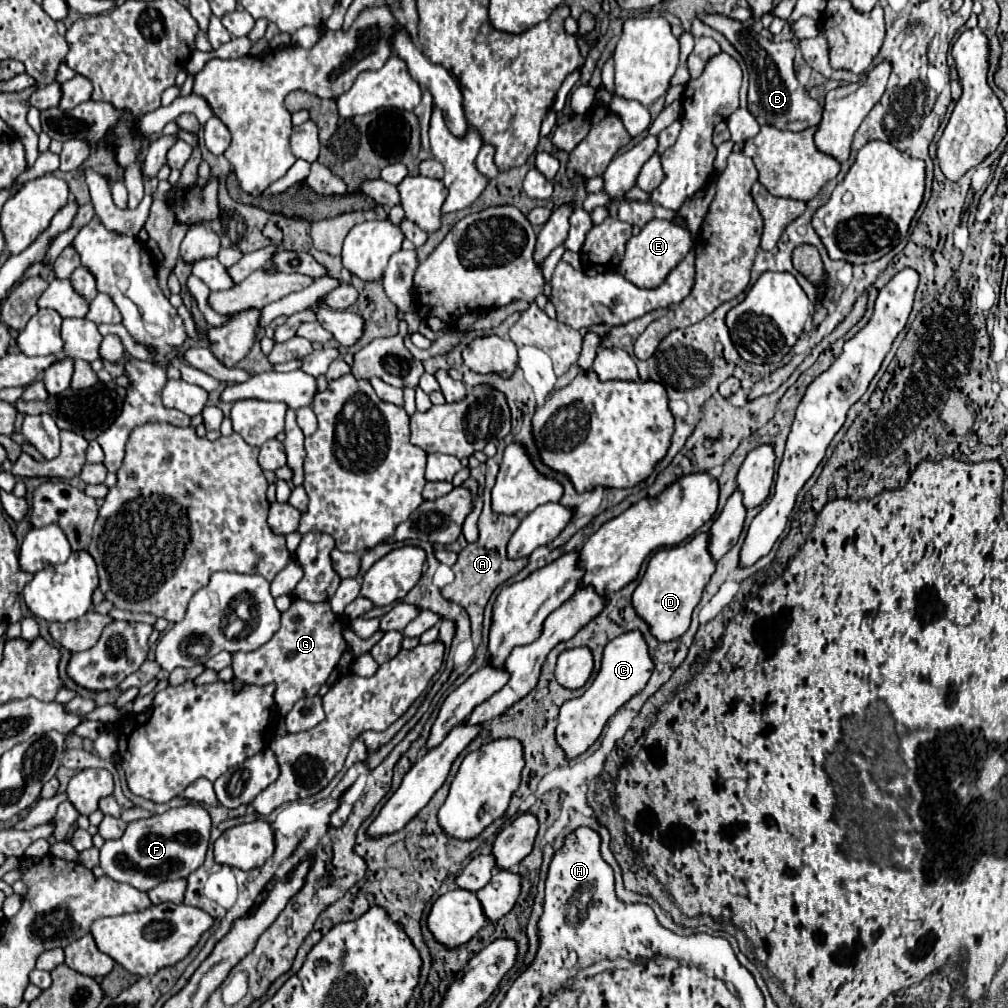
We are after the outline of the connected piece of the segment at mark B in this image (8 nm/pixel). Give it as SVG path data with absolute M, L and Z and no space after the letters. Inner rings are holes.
M707 14L705 24L711 28L719 30L725 34L725 38L737 48L737 52L743 54L747 68L749 68L749 112L755 116L759 124L769 124L777 126L779 130L793 130L801 132L809 126L815 126L821 122L821 112L823 106L813 100L805 88L799 86L795 68L793 68L793 58L797 52L797 46L791 40L783 42L773 42L763 36L757 36L751 28L745 28L741 22L731 20L729 16L723 14Z

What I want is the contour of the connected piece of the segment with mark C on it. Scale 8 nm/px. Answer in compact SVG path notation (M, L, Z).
M627 632L617 636L615 640L607 642L601 658L601 670L593 684L587 688L587 692L575 700L569 700L561 706L559 720L557 720L557 730L555 730L555 740L565 752L567 760L573 760L581 756L601 734L603 726L607 720L635 694L639 694L653 672L653 660L649 658L647 644L641 636L641 632Z

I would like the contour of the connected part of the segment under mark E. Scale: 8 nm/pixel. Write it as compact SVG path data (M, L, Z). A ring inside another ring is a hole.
M653 218L641 228L641 232L637 236L633 236L627 242L625 258L619 264L617 272L621 276L625 276L629 282L633 282L635 286L655 288L665 280L669 270L673 270L685 258L685 254L689 252L691 246L693 246L693 240L691 240L691 234L689 234L687 228L675 224L673 220L657 220L657 218Z

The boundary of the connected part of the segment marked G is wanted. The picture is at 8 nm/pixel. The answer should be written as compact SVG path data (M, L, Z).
M295 600L291 608L281 614L281 628L271 638L271 642L253 652L233 654L233 672L237 680L247 684L265 686L275 682L275 704L277 710L285 716L297 700L319 692L321 684L335 670L345 648L347 642L343 638L343 626L339 624L339 616L331 612L327 604L323 606Z

